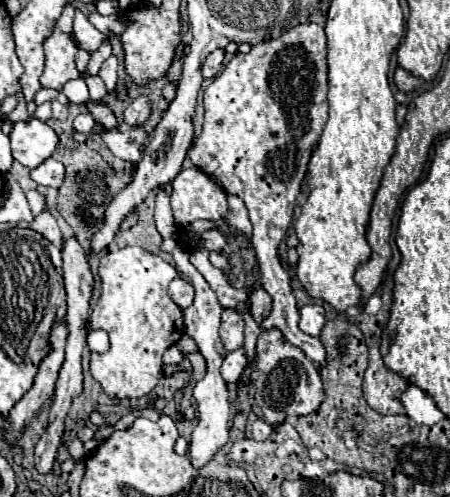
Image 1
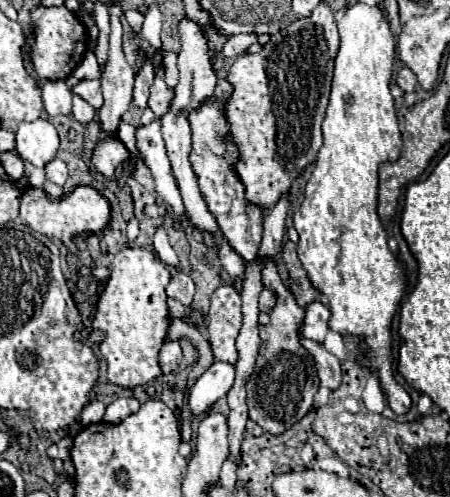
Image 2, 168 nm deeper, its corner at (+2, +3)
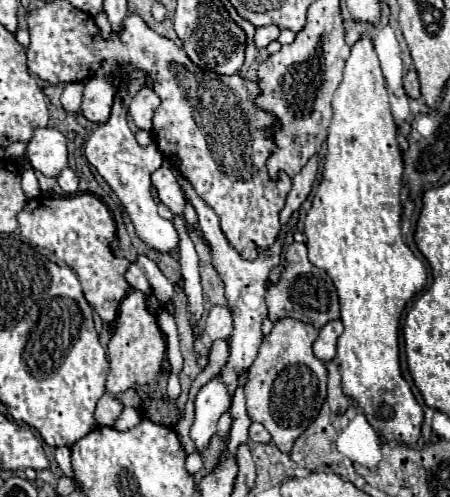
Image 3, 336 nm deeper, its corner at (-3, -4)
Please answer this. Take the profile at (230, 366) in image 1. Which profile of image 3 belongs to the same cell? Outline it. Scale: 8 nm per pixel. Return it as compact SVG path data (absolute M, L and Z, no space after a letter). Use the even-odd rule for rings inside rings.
M216 375L212 381L208 381L200 389L200 393L194 401L196 419L190 429L190 437L198 451L208 445L210 437L216 433L218 419L228 411L230 403L232 403L232 395L220 375Z

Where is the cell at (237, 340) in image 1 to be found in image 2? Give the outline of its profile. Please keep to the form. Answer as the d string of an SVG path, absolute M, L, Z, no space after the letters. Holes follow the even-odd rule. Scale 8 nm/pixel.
M219 286L211 296L211 306L207 312L207 338L213 346L215 360L235 364L237 348L235 340L239 336L243 322L241 296L233 286Z

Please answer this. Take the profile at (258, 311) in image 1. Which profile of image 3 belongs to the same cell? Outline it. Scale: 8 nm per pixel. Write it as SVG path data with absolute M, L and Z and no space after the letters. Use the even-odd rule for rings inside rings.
M292 243L286 249L286 269L282 271L280 283L272 285L272 293L266 293L266 305L268 305L268 319L276 321L280 317L292 317L300 321L312 323L316 329L320 329L328 319L338 319L338 295L328 279L326 271L310 265L306 257L306 245Z

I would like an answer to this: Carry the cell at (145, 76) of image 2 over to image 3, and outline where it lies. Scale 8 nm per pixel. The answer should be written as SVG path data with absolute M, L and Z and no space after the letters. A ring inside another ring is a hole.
M140 89L128 107L130 117L134 119L136 127L150 129L152 127L152 115L154 115L158 105L160 105L160 97L154 93L154 89Z

